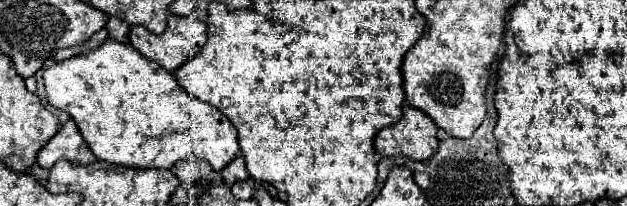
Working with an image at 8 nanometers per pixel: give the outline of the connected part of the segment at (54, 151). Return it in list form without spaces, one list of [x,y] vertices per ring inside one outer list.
[[[68,119],[60,131],[38,151],[38,165],[44,169],[50,169],[58,159],[68,159],[72,163],[94,163],[96,157],[84,143],[76,123]]]

